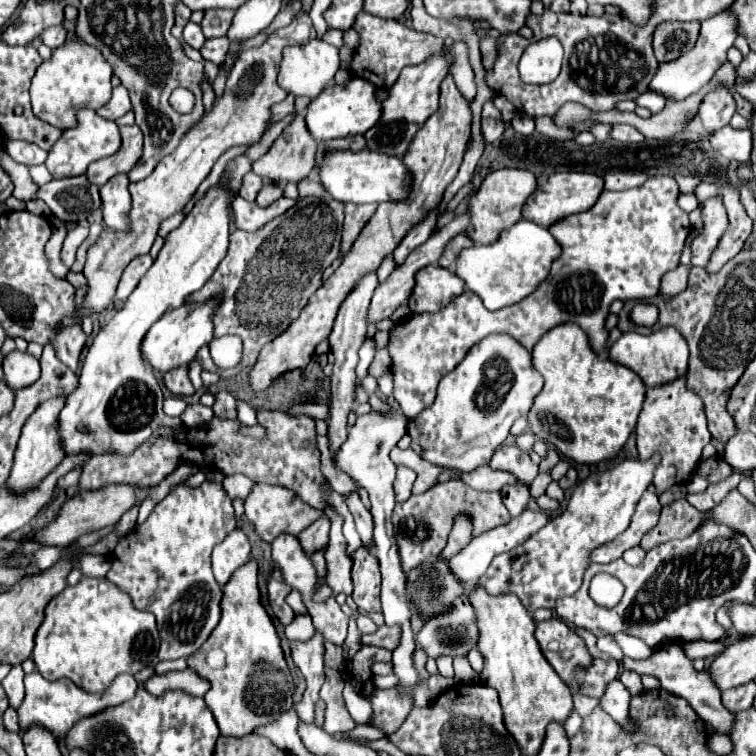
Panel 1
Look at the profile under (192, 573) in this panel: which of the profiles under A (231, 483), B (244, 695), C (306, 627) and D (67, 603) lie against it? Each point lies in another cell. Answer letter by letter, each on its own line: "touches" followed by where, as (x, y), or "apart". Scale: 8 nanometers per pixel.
A: touches (225, 491)
B: touches (214, 628)
C: apart
D: touches (138, 609)

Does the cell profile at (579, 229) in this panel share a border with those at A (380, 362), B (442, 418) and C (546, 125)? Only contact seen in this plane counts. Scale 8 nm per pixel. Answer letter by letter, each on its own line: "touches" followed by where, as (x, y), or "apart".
A: touches (390, 357)
B: touches (463, 359)
C: apart

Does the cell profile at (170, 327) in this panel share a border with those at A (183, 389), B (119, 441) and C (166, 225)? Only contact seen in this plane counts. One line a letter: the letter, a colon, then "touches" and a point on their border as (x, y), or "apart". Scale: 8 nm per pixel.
A: touches (174, 367)
B: touches (144, 336)
C: apart

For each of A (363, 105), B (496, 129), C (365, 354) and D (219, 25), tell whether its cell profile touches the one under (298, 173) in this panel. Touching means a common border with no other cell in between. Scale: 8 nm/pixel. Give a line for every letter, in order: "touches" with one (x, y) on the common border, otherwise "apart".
A: touches (308, 130)
B: apart
C: apart
D: apart

